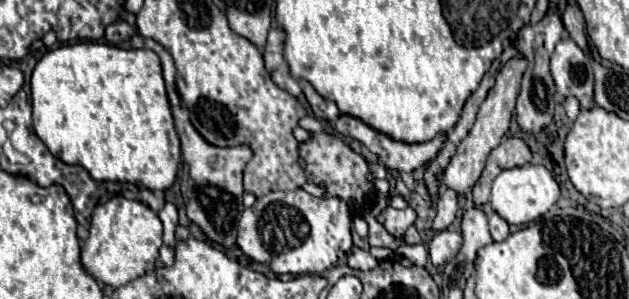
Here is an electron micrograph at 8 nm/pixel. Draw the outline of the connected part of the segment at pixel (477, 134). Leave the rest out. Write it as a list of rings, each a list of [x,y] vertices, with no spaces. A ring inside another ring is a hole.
[[[513,58],[501,68],[501,72],[497,74],[497,82],[495,82],[493,90],[489,90],[485,102],[481,104],[481,110],[477,112],[477,122],[475,122],[473,130],[469,130],[469,134],[461,140],[455,156],[451,158],[449,166],[443,170],[441,184],[455,190],[459,196],[469,196],[471,194],[473,186],[477,184],[477,180],[479,180],[479,176],[485,168],[485,160],[487,160],[489,152],[509,132],[509,124],[511,124],[511,118],[513,118],[513,110],[515,110],[515,98],[517,98],[521,76],[523,76],[525,68],[527,68],[527,62],[523,58]]]

